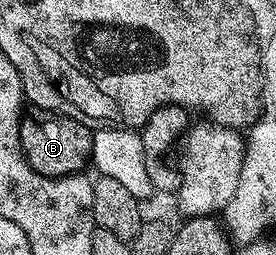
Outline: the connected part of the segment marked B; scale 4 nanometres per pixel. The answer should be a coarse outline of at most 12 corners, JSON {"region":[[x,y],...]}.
{"region":[[35,106],[20,121],[28,165],[49,179],[85,172],[87,124]]}

